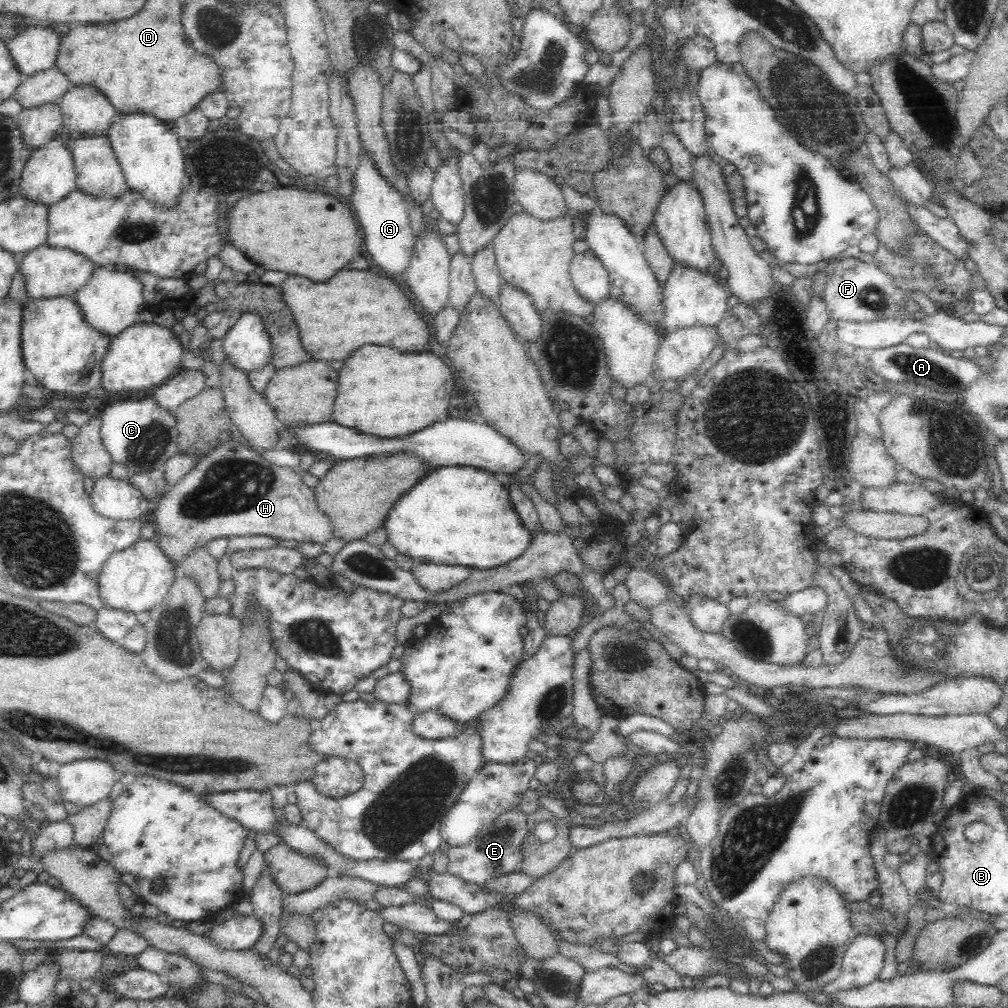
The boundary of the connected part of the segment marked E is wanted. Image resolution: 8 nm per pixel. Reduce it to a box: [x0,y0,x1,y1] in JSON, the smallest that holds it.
[447,809,528,886]

